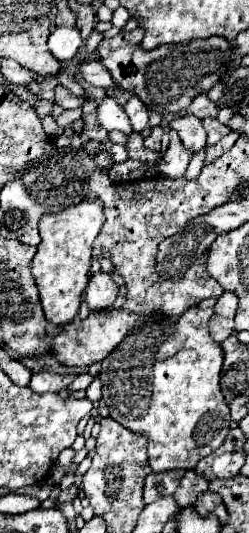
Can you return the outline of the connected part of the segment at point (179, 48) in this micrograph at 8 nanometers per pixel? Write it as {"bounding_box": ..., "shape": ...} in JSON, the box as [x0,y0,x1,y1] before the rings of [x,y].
{"bounding_box":[98,26,232,114],"shape":[[[138,26],[132,32],[120,32],[114,38],[104,38],[98,46],[100,62],[112,74],[116,86],[136,94],[152,112],[176,114],[184,110],[198,94],[212,88],[214,82],[222,80],[232,66],[232,46],[222,36],[210,36],[206,40],[194,40],[188,44],[160,46],[152,52],[144,52],[140,42],[144,28]]]}

